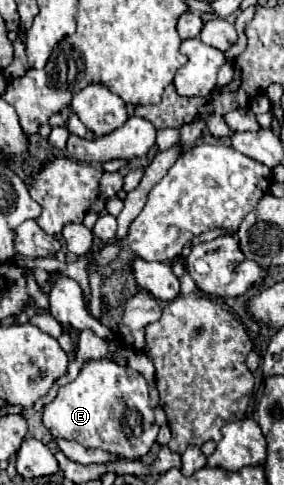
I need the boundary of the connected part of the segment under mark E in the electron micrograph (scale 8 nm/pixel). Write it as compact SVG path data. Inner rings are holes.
M108 358L86 362L80 376L58 390L58 396L44 406L44 426L54 438L68 438L86 448L100 448L124 460L146 456L158 436L144 376Z

